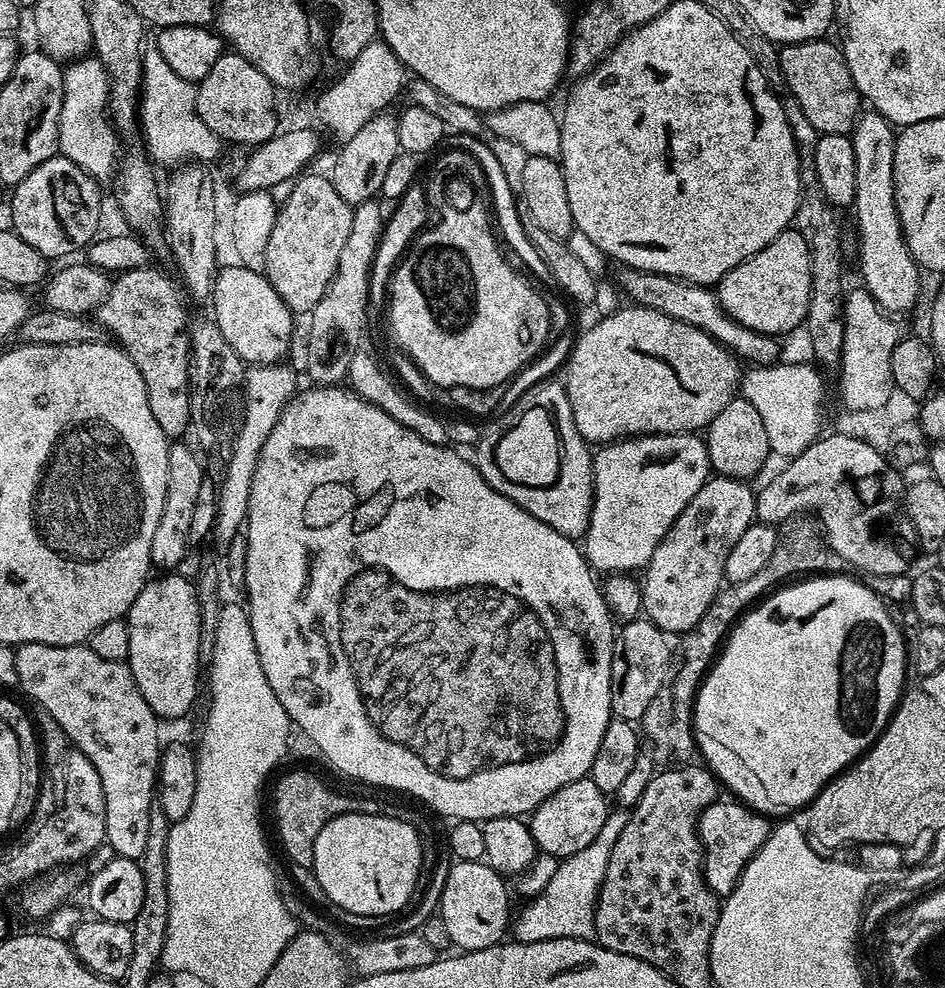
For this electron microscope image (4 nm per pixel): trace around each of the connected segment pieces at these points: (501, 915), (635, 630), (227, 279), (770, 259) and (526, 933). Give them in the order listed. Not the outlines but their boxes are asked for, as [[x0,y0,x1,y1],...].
[[438,860,510,952],[612,618,670,722],[210,266,294,365],[714,226,811,338],[515,810,629,943]]

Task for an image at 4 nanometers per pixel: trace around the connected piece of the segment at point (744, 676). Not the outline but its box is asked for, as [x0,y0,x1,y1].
[694,574,906,812]

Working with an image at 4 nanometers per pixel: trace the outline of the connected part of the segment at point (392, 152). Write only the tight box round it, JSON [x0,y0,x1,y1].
[330,114,401,206]

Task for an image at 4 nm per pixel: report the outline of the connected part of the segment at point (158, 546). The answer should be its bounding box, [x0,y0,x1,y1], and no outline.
[150,442,206,570]

